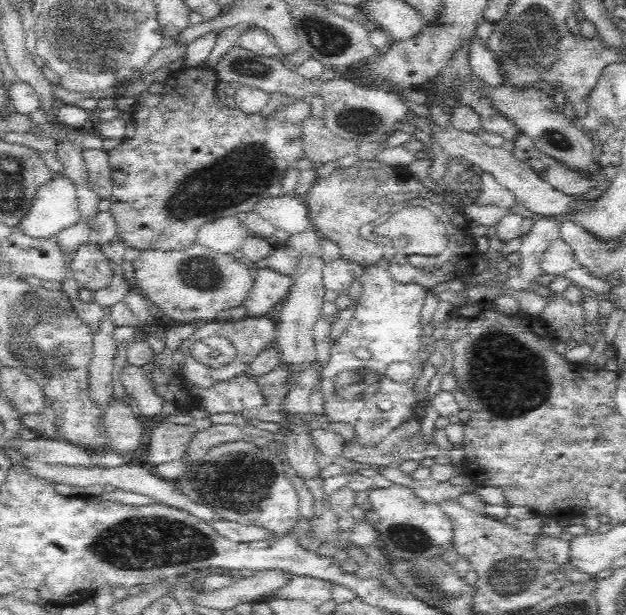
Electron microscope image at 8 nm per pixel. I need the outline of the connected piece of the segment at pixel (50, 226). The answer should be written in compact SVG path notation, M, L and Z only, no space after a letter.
M53 172L37 190L32 207L18 229L31 237L57 236L60 229L80 219L75 194L71 178L65 172Z

